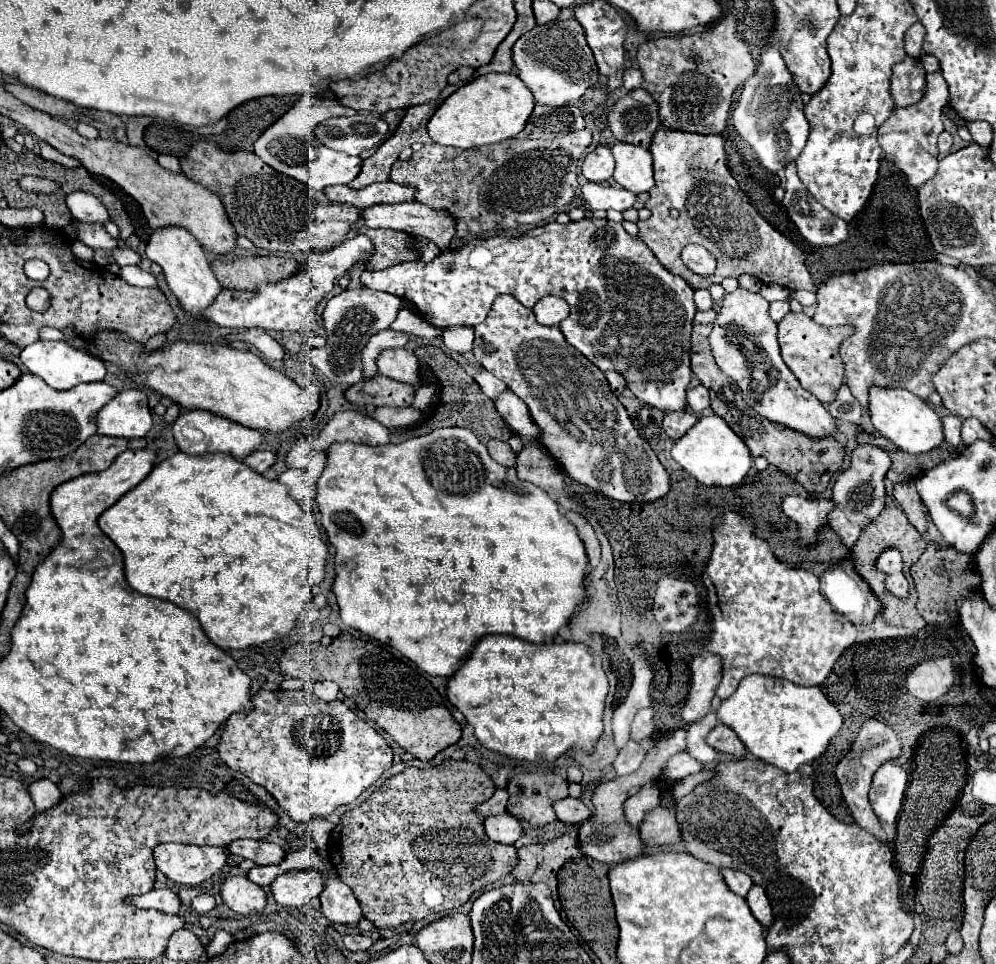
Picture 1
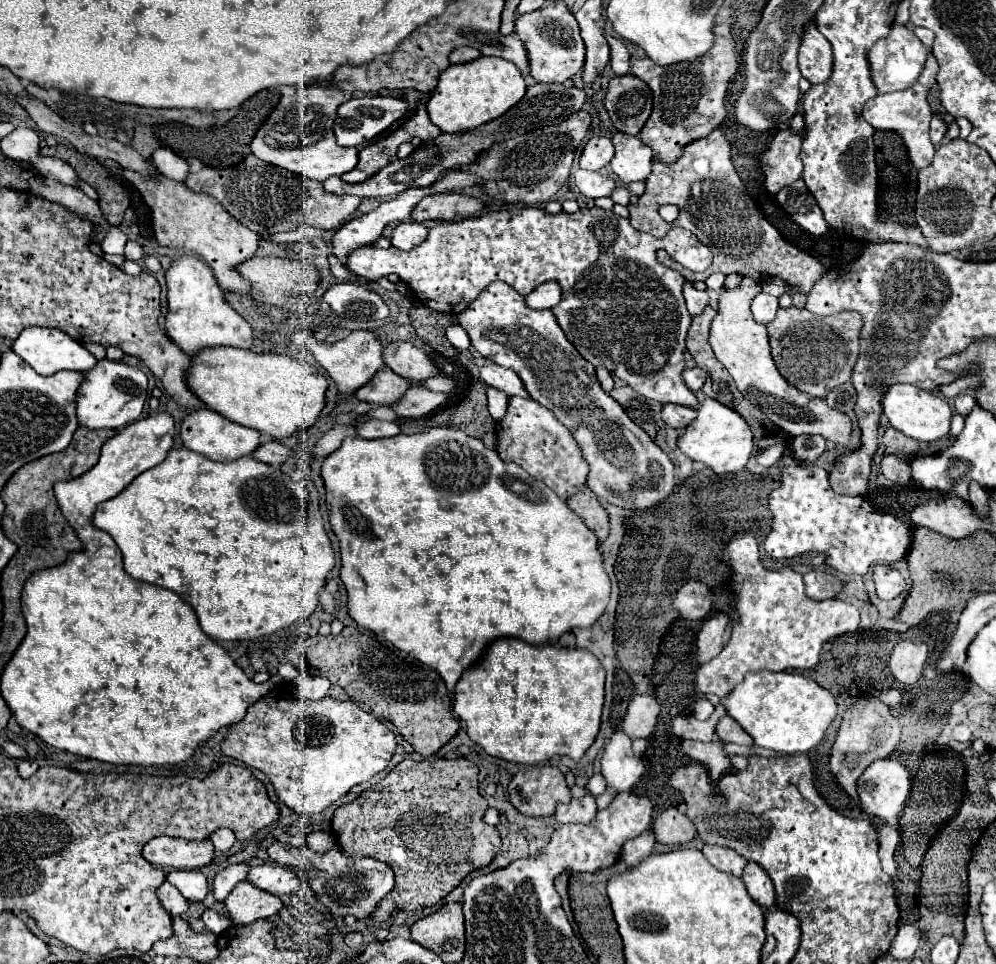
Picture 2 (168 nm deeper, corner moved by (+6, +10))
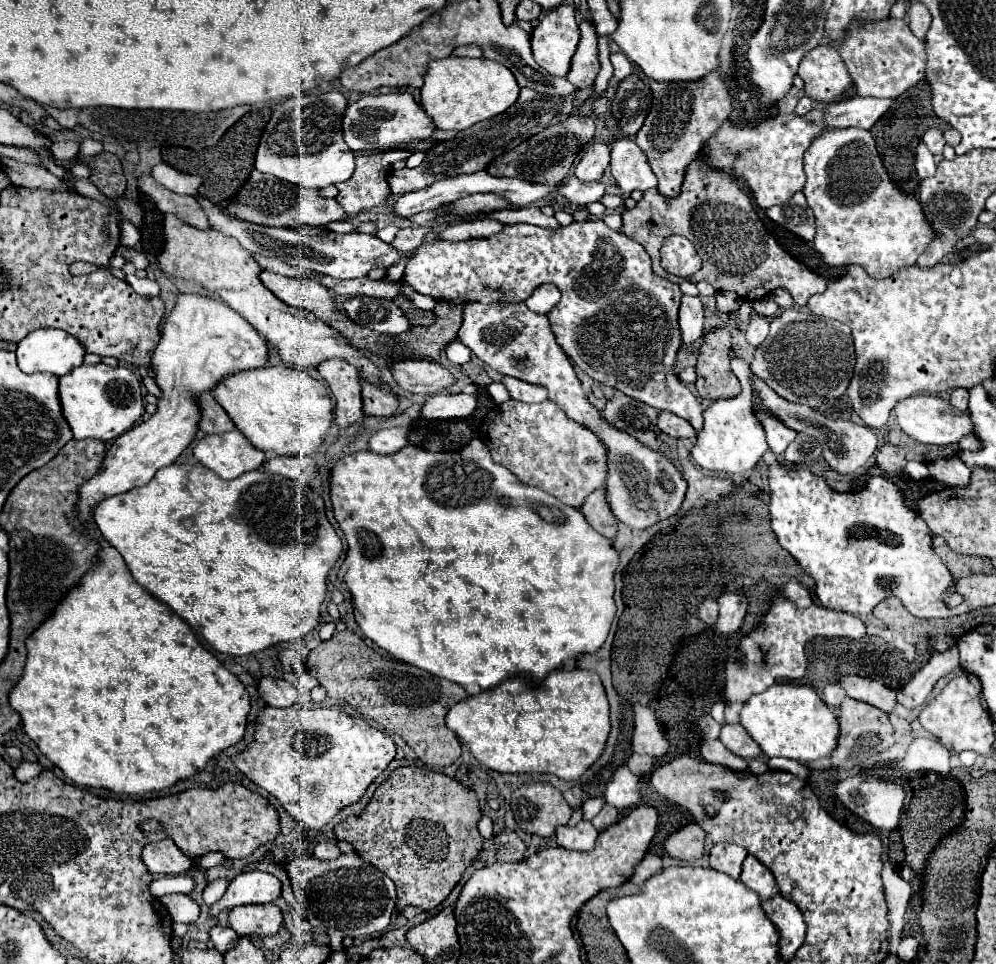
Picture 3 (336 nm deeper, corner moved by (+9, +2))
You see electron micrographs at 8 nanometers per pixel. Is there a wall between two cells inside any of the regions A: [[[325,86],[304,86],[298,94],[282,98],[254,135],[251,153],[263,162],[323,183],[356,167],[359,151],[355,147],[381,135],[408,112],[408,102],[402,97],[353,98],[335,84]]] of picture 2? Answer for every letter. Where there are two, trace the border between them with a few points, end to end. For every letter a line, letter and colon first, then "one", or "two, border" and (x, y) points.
A: two, border (352, 97), (337, 108), (333, 133), (340, 145), (354, 147)

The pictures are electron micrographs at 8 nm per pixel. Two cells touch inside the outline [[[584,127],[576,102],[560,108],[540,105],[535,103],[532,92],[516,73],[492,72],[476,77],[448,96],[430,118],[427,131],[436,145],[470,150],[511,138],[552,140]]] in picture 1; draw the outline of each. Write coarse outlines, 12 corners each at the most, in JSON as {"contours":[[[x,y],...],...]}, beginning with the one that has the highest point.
{"contours":[[[516,73],[478,76],[430,118],[436,145],[515,138],[535,107]],[[576,102],[535,103],[516,139],[561,138],[584,129]]]}

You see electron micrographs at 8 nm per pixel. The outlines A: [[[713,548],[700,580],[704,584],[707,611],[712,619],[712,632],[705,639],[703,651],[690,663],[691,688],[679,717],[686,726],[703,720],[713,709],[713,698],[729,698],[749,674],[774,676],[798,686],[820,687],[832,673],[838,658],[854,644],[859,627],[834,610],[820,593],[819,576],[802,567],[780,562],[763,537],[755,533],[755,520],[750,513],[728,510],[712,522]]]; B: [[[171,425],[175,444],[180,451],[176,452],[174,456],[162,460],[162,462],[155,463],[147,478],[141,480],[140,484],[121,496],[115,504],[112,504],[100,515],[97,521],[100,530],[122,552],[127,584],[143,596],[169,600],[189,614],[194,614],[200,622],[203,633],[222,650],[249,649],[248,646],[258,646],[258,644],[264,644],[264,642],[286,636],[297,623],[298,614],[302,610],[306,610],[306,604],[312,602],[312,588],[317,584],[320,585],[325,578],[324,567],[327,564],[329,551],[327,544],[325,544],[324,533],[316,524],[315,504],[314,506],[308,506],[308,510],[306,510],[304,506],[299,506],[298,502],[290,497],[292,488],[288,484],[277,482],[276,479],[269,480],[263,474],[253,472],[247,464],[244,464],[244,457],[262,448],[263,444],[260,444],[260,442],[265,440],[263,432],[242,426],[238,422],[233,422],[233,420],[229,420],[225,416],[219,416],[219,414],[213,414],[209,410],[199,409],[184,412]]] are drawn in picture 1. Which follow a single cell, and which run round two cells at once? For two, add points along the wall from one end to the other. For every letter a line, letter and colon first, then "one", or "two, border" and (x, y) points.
A: two, border (703, 651), (707, 650), (713, 653), (720, 661), (721, 677), (715, 690), (717, 695)
B: two, border (180, 451), (183, 450), (192, 454), (205, 454), (217, 451), (229, 453), (242, 461)

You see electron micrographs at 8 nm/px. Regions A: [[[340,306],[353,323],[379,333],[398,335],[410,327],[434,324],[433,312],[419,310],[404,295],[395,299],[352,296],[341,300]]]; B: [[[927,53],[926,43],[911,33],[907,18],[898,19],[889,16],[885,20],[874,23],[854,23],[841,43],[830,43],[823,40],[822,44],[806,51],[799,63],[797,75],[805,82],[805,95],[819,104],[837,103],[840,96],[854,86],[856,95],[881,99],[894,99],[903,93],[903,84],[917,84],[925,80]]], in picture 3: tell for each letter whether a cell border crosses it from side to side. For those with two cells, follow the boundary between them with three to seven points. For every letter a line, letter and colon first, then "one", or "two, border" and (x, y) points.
A: two, border (393, 300), (403, 312), (410, 326)
B: two, border (832, 43), (831, 45), (846, 67), (853, 85)

